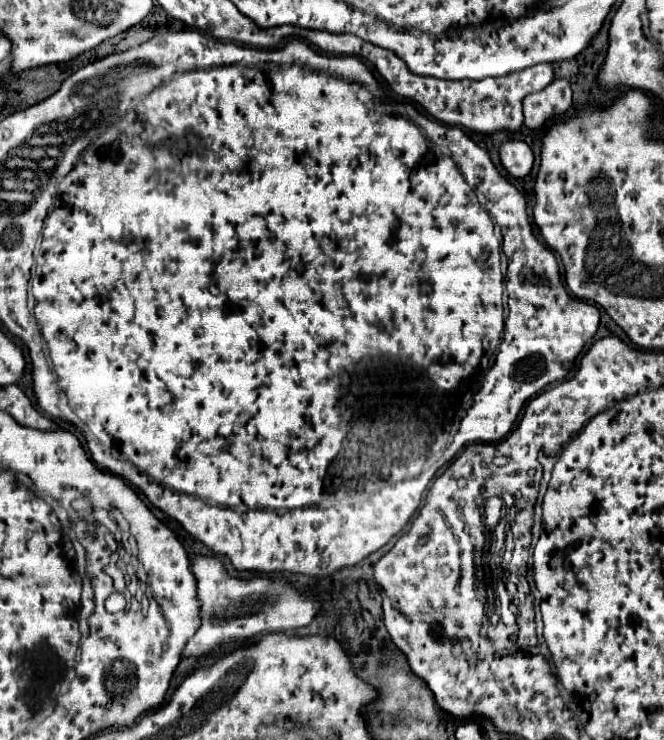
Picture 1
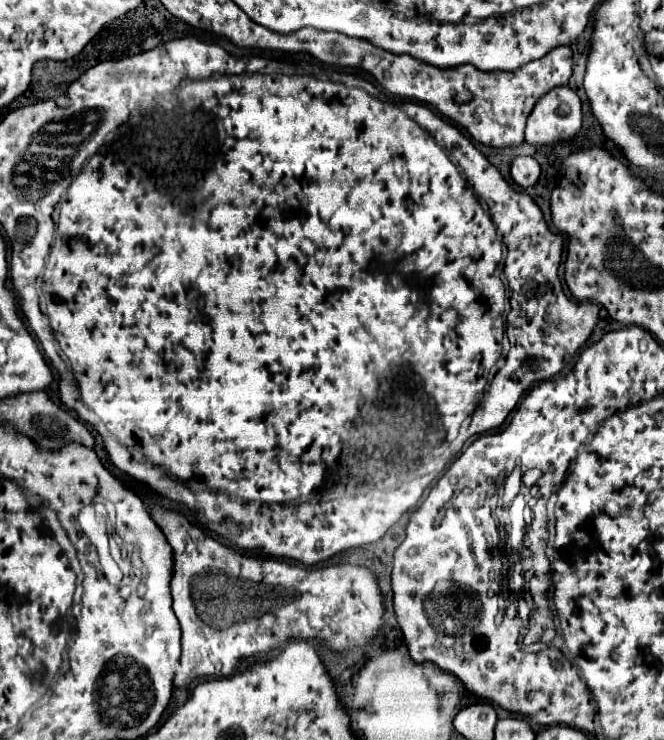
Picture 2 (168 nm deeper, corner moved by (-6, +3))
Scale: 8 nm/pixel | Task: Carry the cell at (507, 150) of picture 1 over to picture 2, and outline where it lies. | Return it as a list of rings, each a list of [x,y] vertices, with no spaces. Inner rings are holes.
[[[520,156],[512,162],[512,180],[522,186],[522,188],[530,188],[538,182],[540,178],[540,164],[530,158],[530,156]]]

